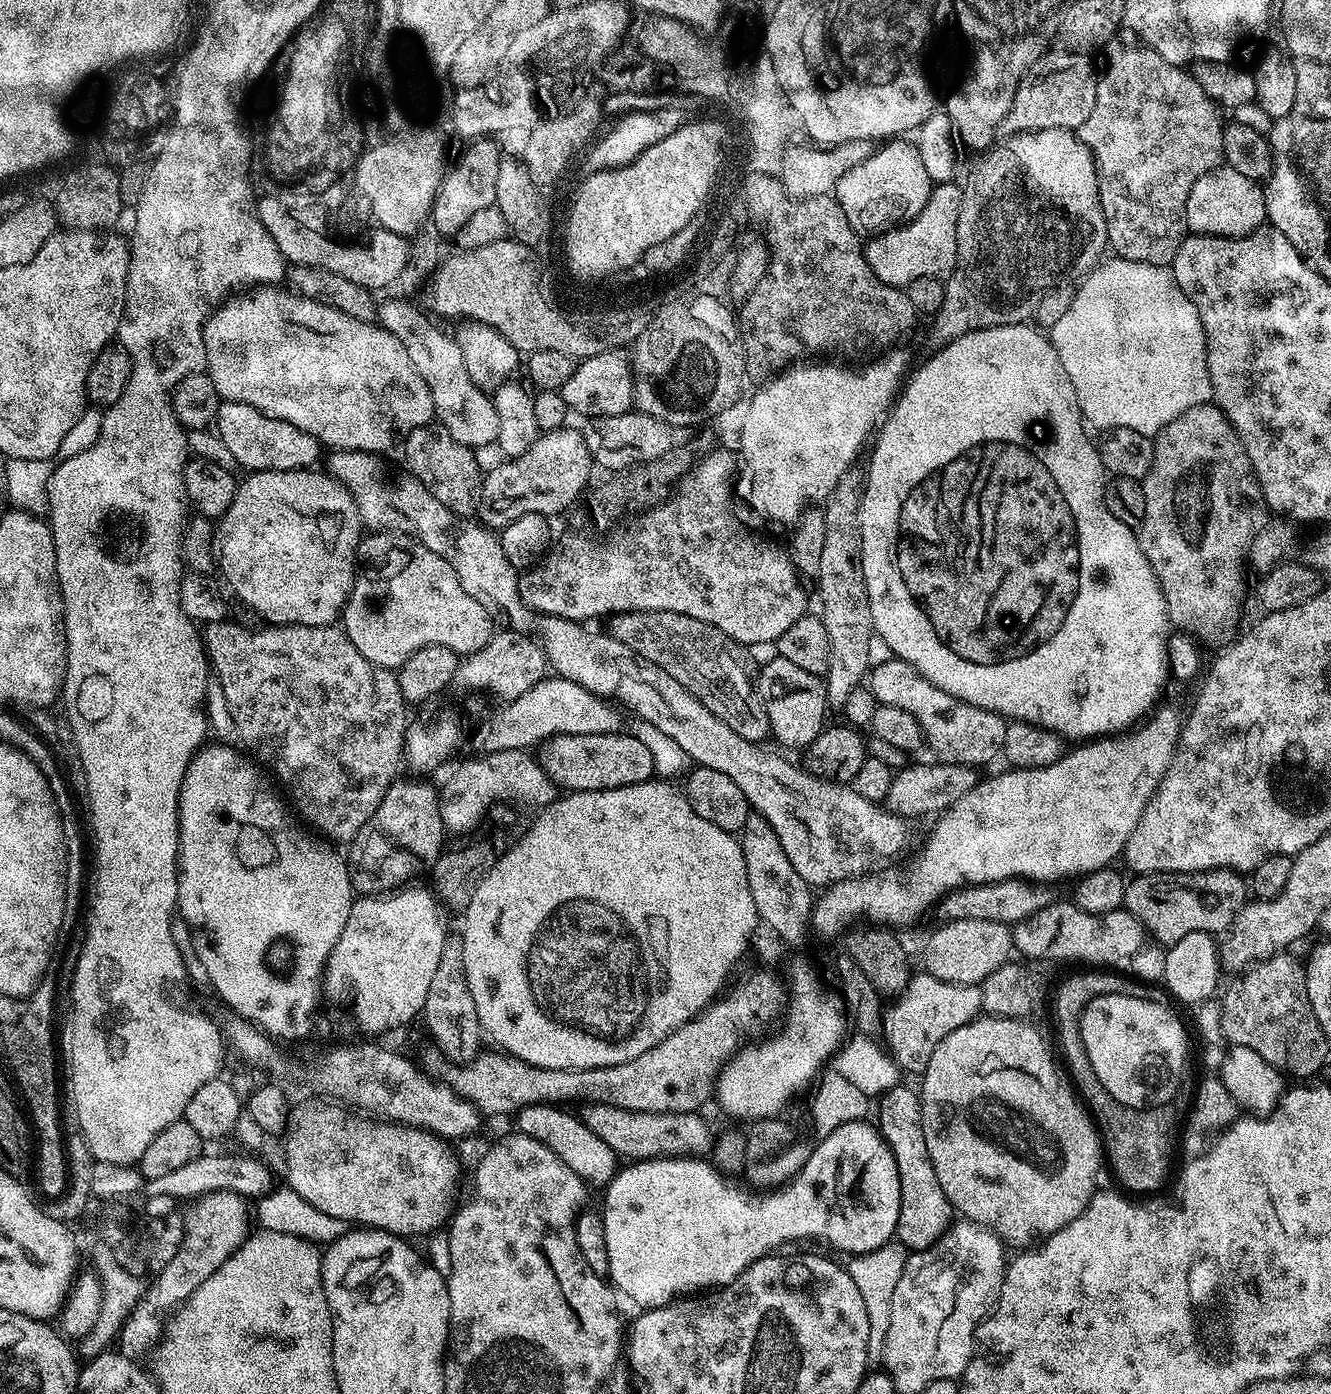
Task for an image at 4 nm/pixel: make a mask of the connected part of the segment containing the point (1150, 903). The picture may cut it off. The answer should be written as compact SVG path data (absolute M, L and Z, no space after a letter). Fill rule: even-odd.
M1211 868L1208 872L1150 872L1136 874L1124 886L1123 911L1134 914L1145 933L1152 936L1157 945L1170 946L1186 938L1191 932L1227 933L1235 921L1235 916L1243 910L1250 896L1250 888L1241 873L1230 868Z

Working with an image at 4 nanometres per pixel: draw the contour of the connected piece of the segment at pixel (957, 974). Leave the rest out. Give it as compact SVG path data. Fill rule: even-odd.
M958 919L941 923L924 946L923 967L940 981L979 985L1013 953L1011 927L989 919Z

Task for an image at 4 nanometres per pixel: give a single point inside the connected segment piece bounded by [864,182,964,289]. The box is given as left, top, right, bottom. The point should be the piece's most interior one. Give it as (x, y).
(927, 245)

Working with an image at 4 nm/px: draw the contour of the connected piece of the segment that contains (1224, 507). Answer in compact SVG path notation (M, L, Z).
M1215 403L1199 404L1190 410L1186 410L1186 414L1174 418L1174 422L1170 422L1155 436L1152 449L1154 450L1154 462L1142 481L1144 493L1146 494L1146 518L1138 529L1140 545L1160 583L1160 589L1168 607L1169 621L1175 627L1176 624L1180 627L1177 629L1183 630L1201 641L1203 641L1202 639L1216 640L1219 636L1224 636L1227 632L1232 632L1236 628L1236 619L1240 616L1240 600L1232 593L1232 587L1236 584L1235 578L1232 577L1232 572L1239 570L1239 560L1243 561L1247 557L1248 548L1254 542L1255 536L1263 531L1264 525L1269 522L1270 509L1264 502L1260 483L1256 480L1252 463L1238 438L1238 434L1232 429L1232 423L1228 421L1226 414L1221 408L1217 408Z

